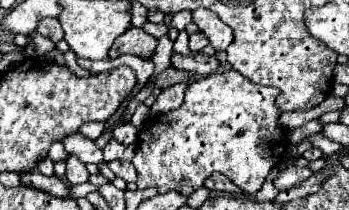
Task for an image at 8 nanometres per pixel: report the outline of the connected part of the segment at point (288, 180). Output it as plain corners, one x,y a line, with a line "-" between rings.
289,165
287,169
283,169
283,171
275,177
273,185
275,185
277,191
287,191
287,189
291,189
291,187
303,183
303,181
309,179
309,177
311,177
311,169
309,169
309,167

